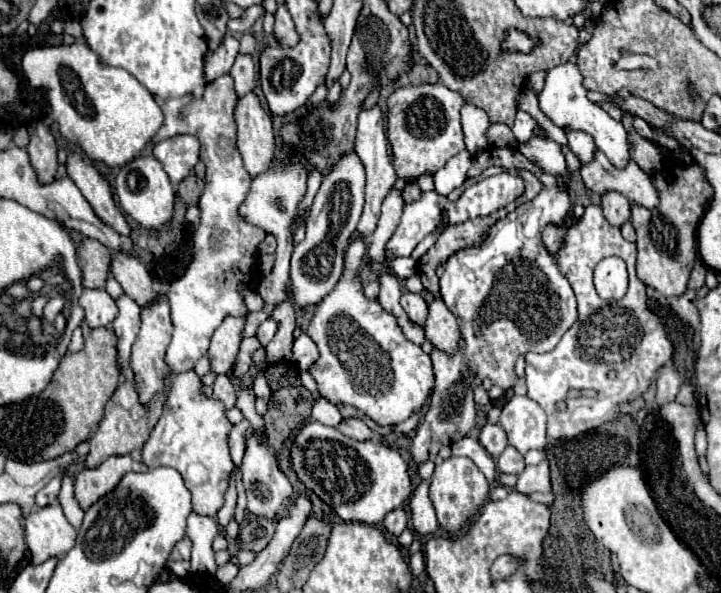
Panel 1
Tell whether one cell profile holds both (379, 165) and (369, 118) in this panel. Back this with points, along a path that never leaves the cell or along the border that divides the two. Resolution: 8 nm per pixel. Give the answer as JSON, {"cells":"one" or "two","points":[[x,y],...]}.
{"cells":"one","points":[[378,144]]}

